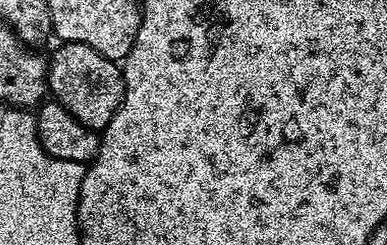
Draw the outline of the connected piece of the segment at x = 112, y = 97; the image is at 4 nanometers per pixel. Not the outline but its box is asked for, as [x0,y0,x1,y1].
[48,43,124,133]

